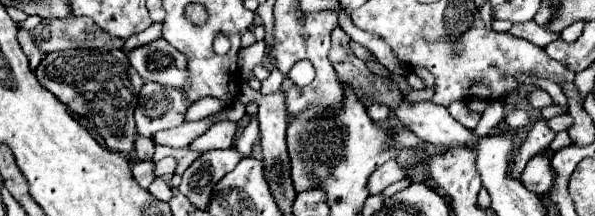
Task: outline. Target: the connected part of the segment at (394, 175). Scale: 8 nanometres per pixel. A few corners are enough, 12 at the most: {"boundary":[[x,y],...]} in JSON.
{"boundary":[[396,160],[374,170],[368,182],[370,194],[380,194],[386,186],[410,174]]}

